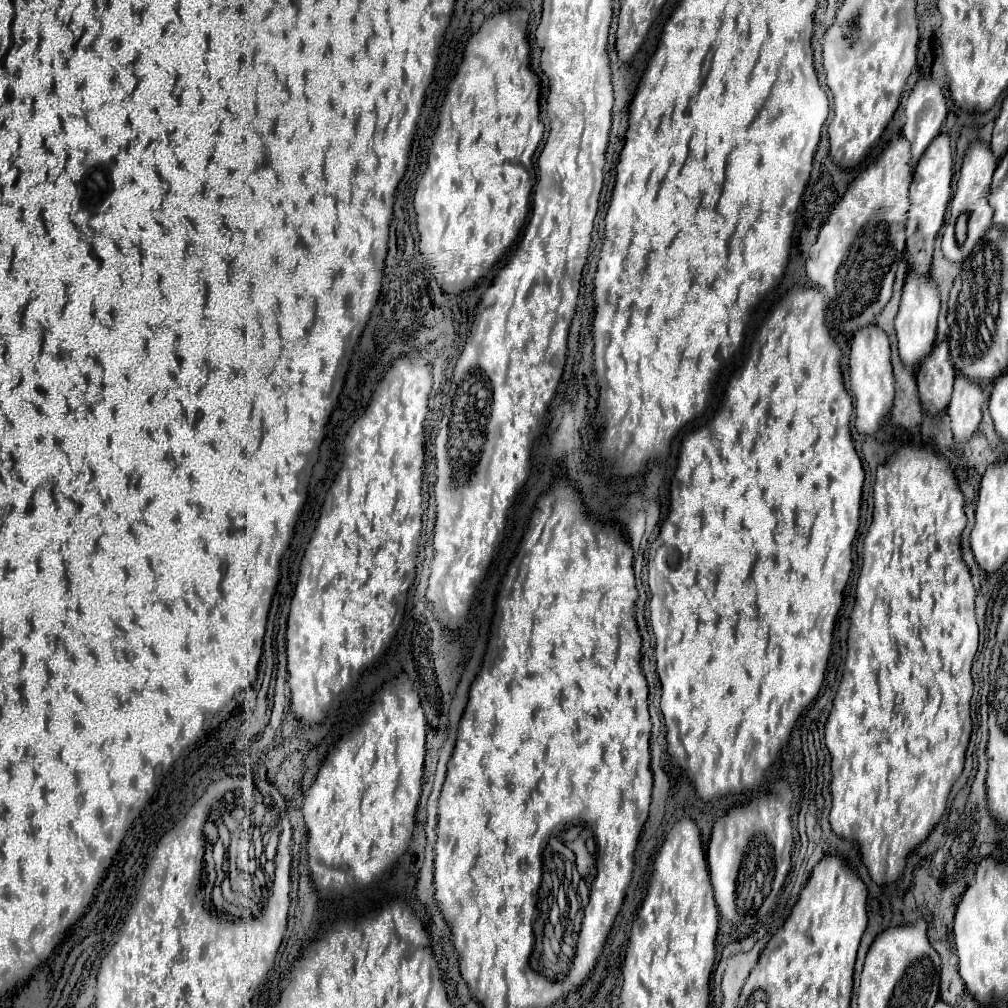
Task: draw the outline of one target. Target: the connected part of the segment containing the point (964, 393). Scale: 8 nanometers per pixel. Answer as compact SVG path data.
M956 374L952 400L946 410L950 416L956 442L968 442L972 434L978 430L984 402L986 402L986 392L980 388L980 384Z

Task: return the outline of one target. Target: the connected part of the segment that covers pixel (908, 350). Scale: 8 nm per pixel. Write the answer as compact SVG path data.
M910 272L902 288L900 312L896 316L898 350L900 350L900 356L906 368L910 370L918 368L922 360L932 352L934 338L936 338L936 326L938 326L938 310L940 310L940 298L938 298L936 282L932 278L916 278L916 274Z

